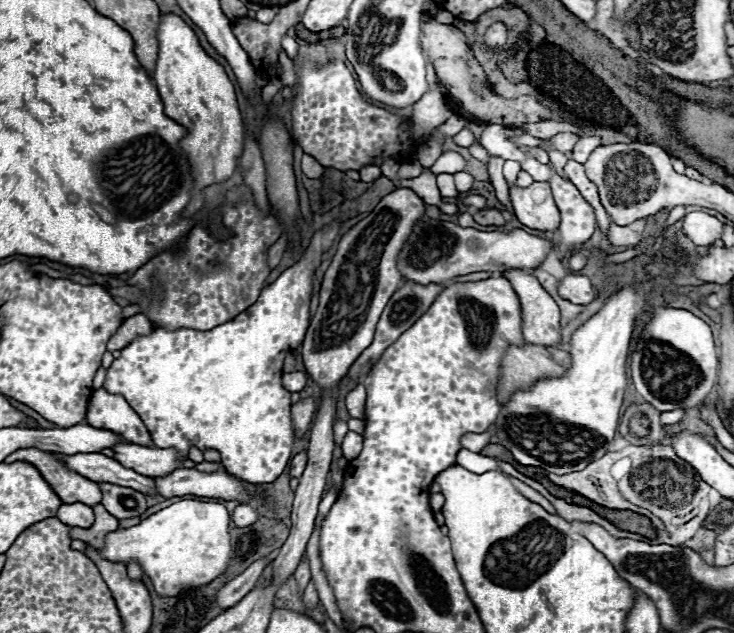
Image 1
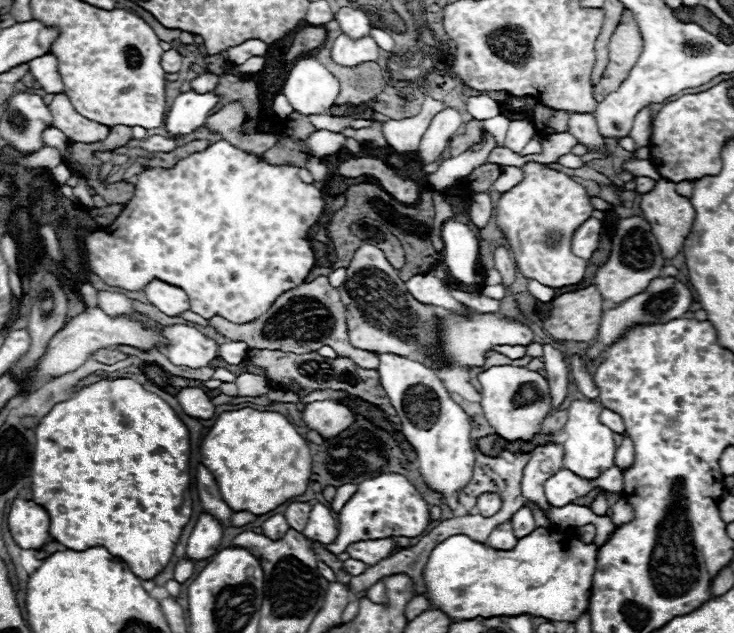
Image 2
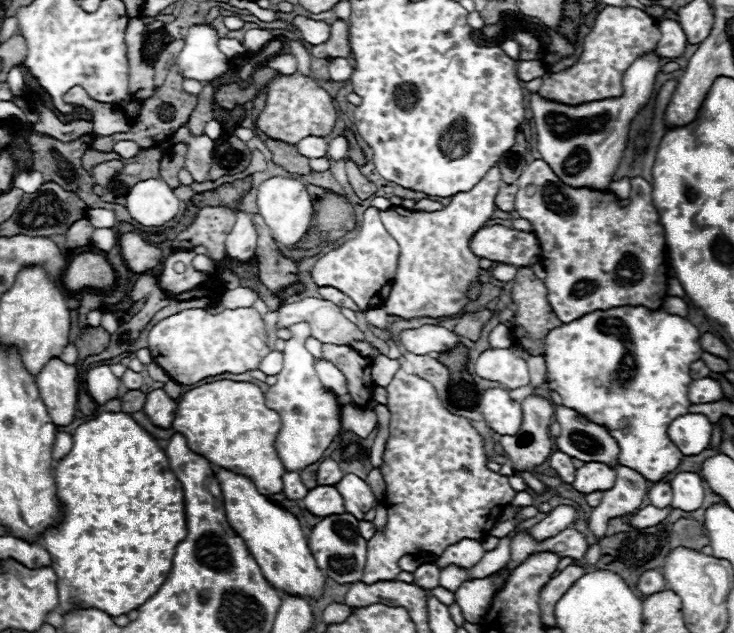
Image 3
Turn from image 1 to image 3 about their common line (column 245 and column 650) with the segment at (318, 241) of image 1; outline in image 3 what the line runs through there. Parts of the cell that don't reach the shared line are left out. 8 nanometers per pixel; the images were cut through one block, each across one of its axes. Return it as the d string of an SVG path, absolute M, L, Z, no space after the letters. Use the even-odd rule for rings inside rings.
M620 306L612 310L596 310L584 318L554 328L544 338L544 360L546 360L546 384L550 390L562 396L562 404L576 410L580 416L594 424L606 426L610 436L616 440L622 466L640 470L650 482L658 482L674 472L684 458L678 446L668 438L666 430L672 418L688 414L688 386L692 382L690 366L700 360L702 346L698 342L698 330L684 318L666 314L662 310L648 310L644 306ZM628 418L630 428L624 430L620 420Z

